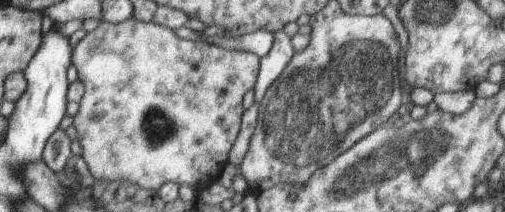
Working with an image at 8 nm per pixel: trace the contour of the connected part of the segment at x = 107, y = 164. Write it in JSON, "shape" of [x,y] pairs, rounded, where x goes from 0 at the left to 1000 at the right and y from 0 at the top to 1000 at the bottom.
{"shape":[[[265,80],[232,113],[202,94],[194,127],[174,151],[147,226],[147,316],[150,316],[154,373],[168,410],[168,434],[156,519],[145,552],[145,590],[164,708],[158,731],[172,774],[182,835],[188,854],[253,854],[261,873],[273,873],[277,892],[305,906],[313,906],[329,863],[349,863],[354,877],[372,873],[388,901],[416,863],[426,863],[453,759],[455,708],[471,646],[479,533],[485,524],[479,467],[489,429],[503,420],[513,307],[515,274],[505,250],[483,236],[450,236],[396,189],[358,184],[343,137],[329,137],[309,108],[279,104]]]}

